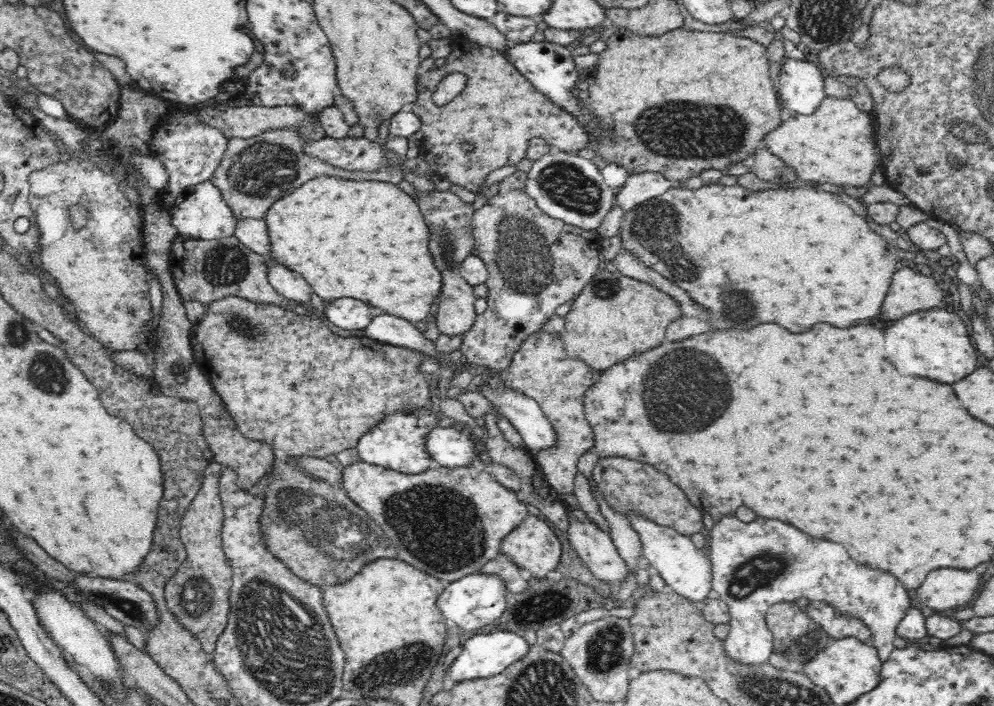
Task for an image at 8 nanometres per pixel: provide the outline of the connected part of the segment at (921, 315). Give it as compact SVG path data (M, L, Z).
M932 307L908 314L884 330L888 360L900 374L918 374L938 382L958 382L978 366L977 347L963 313Z

